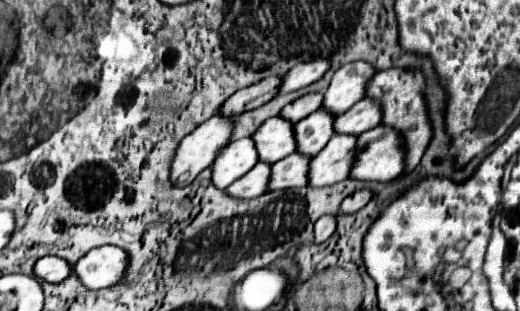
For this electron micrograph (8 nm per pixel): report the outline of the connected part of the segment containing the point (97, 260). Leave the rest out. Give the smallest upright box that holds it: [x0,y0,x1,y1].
[75,245,127,289]

